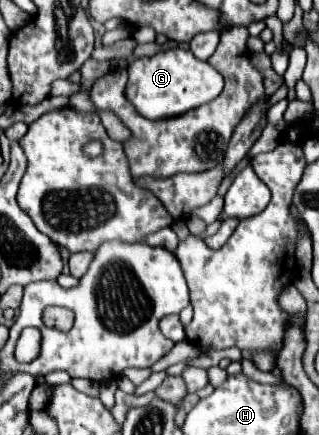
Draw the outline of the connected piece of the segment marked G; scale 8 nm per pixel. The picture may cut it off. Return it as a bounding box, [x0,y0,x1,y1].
[125,48,223,118]

